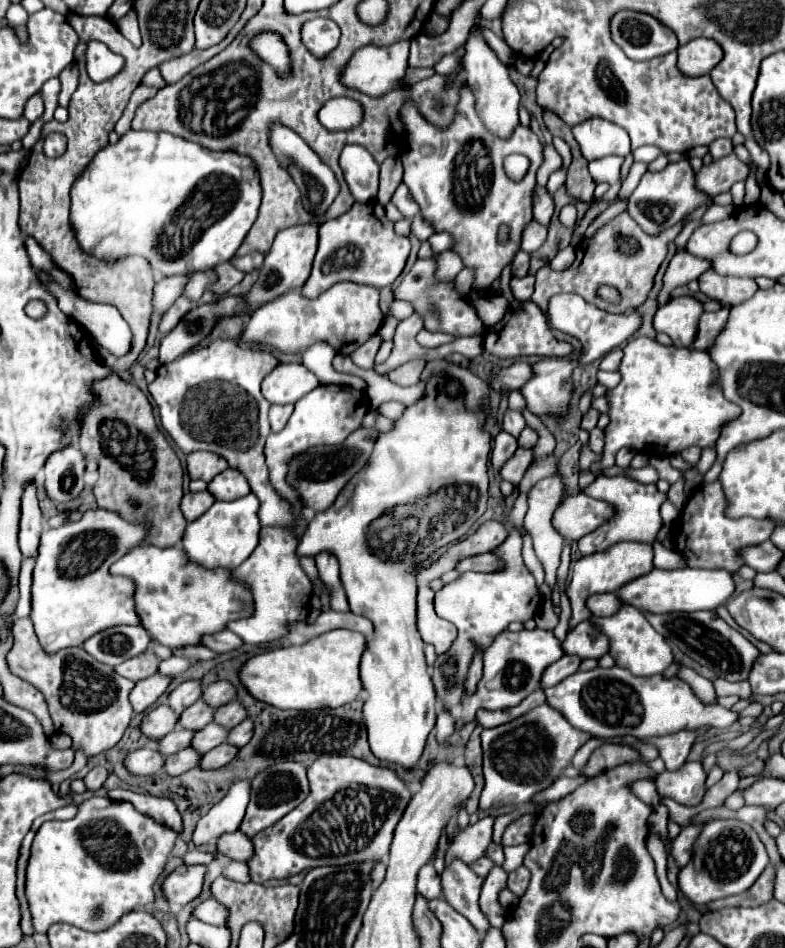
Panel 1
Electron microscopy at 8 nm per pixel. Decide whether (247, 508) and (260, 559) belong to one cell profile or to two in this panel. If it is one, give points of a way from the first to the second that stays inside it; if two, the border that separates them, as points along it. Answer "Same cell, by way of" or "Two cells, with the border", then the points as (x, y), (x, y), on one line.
Two cells, with the border (230, 571), (235, 571), (235, 568), (238, 568), (255, 551), (255, 548), (257, 547), (259, 541), (259, 532), (261, 531), (262, 527)

